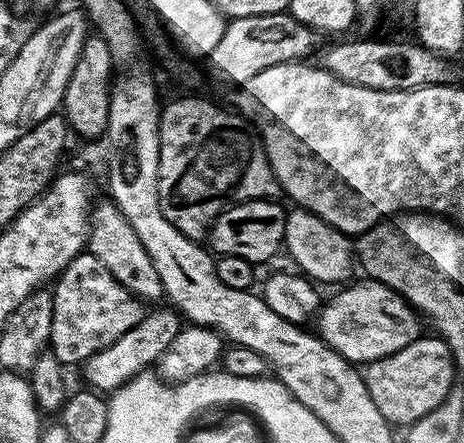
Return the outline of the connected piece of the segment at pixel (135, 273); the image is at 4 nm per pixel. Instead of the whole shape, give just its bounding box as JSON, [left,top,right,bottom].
[87,201,163,301]

